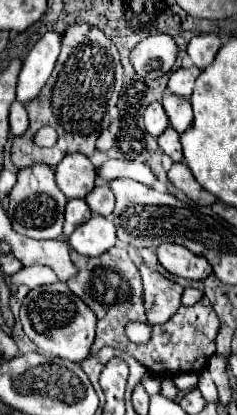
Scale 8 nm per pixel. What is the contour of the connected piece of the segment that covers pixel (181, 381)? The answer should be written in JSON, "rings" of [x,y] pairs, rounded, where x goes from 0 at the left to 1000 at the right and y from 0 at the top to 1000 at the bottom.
{"rings":[[[755,899],[755,904],[730,908],[730,923],[738,923],[755,937],[797,942],[797,937],[831,933],[831,904],[823,904],[823,899]]]}

